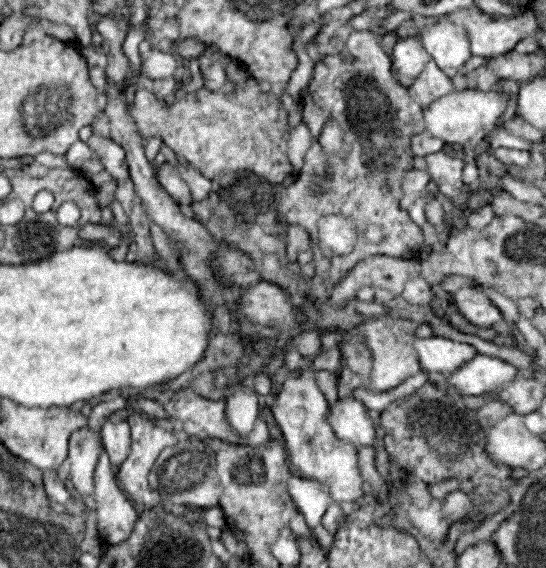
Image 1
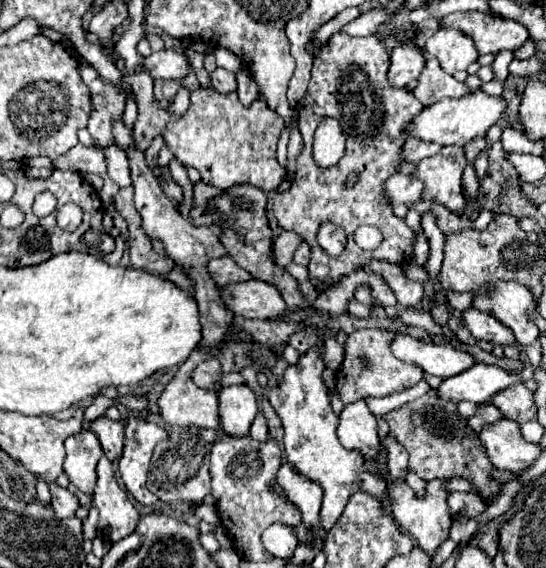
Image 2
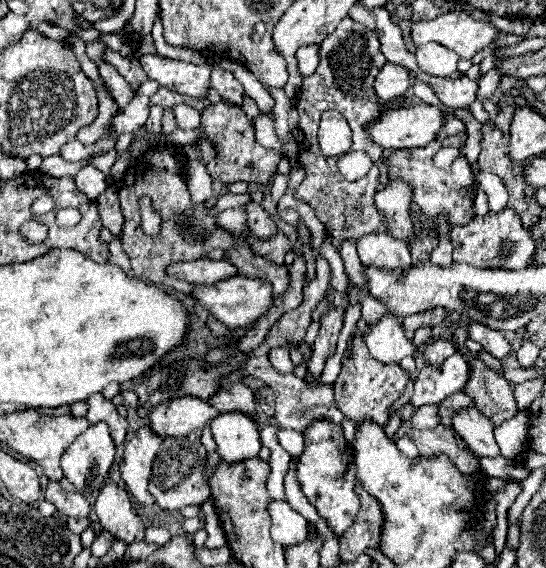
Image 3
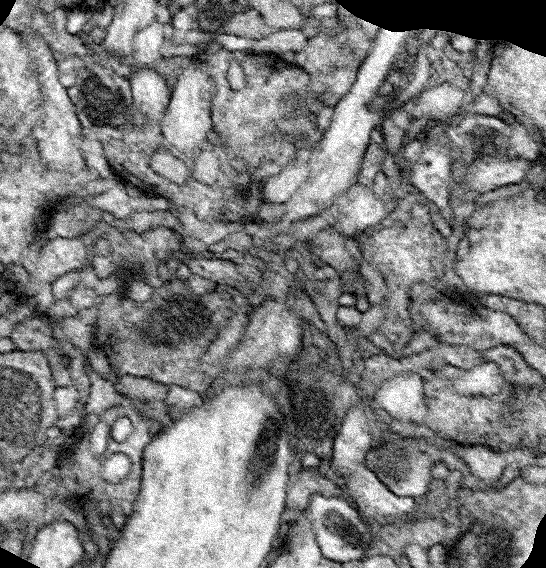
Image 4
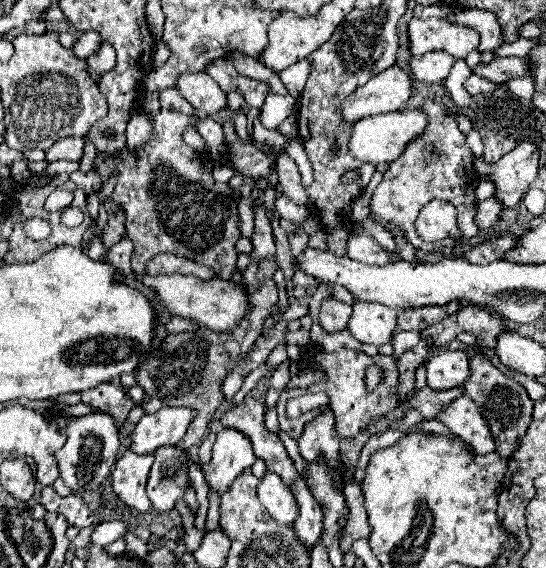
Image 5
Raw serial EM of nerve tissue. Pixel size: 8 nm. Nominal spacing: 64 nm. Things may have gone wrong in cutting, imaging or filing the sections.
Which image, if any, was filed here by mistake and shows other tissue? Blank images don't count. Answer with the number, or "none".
none

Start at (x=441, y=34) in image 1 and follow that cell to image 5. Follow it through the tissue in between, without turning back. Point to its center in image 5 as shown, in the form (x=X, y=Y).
(x=434, y=67)

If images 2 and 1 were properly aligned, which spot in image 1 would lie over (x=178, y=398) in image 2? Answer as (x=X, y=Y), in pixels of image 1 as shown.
(x=185, y=407)

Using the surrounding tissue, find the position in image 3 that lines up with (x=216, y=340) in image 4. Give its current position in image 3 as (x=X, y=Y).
(x=188, y=262)

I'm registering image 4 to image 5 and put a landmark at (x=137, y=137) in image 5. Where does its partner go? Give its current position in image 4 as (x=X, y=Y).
(x=82, y=336)

